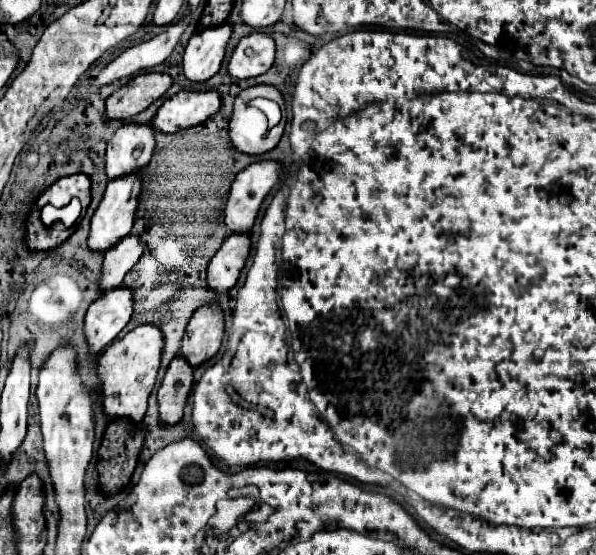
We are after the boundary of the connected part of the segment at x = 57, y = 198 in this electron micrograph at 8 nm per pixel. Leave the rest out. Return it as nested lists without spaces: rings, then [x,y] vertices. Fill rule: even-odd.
[[[73,174],[57,180],[53,186],[49,186],[37,200],[37,210],[41,210],[45,204],[63,206],[71,198],[79,198],[83,210],[87,210],[91,202],[91,178],[87,174]]]

